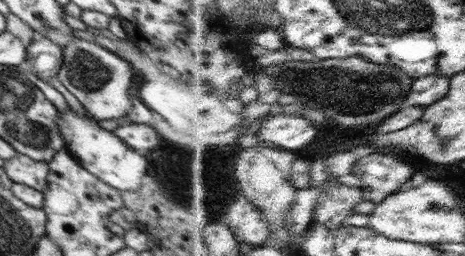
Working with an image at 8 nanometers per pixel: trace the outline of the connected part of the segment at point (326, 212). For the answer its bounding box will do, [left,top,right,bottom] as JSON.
[315,184,365,231]

